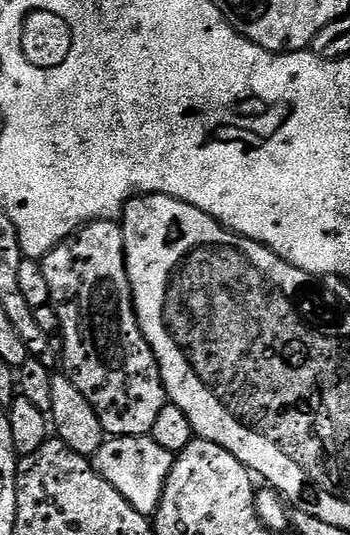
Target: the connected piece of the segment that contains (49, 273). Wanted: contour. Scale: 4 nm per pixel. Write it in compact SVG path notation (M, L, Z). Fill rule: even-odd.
M115 219L91 221L88 225L84 225L82 229L78 229L73 236L66 237L57 248L49 250L46 257L42 258L41 264L45 271L45 279L49 279L51 304L54 305L57 315L59 316L61 338L63 337L62 372L75 384L77 391L81 391L81 395L85 395L85 399L89 399L89 403L101 423L104 434L106 434L108 438L148 436L153 427L153 423L157 423L157 415L161 412L161 407L168 405L169 398L167 396L167 387L163 384L163 380L161 379L159 360L153 355L153 351L141 331L139 320L135 314L135 304L131 302L131 284L129 283L129 275L127 274L127 260L125 259L122 224Z

